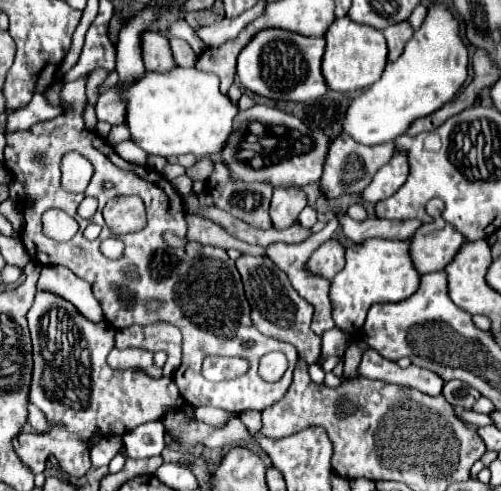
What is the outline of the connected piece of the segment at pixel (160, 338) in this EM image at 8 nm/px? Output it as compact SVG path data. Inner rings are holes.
M158 322L150 326L128 326L126 330L116 330L114 346L122 348L144 348L148 352L164 350L168 354L168 360L164 364L164 370L174 370L180 364L180 352L182 352L182 334L174 324Z

